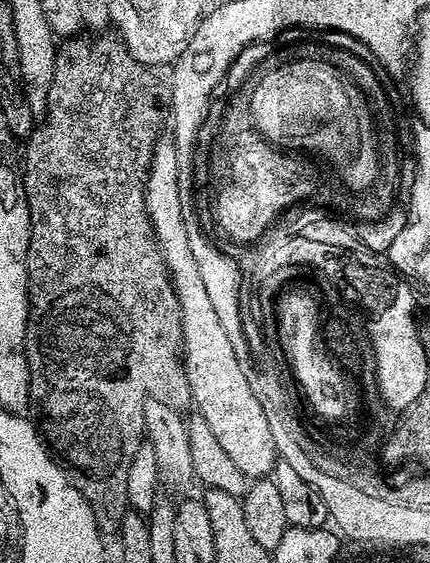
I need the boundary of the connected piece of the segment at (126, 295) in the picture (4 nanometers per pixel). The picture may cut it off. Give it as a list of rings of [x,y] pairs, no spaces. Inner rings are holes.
[[[97,34],[92,38],[94,40],[69,38],[57,48],[54,77],[51,81],[50,93],[47,95],[46,112],[40,123],[34,127],[28,140],[24,141],[23,144],[23,148],[25,148],[25,156],[23,152],[23,183],[25,185],[25,197],[29,203],[29,317],[27,318],[27,326],[25,327],[25,357],[27,358],[27,370],[29,371],[29,411],[37,425],[37,431],[41,433],[46,445],[74,473],[78,473],[82,467],[95,470],[95,472],[105,472],[105,470],[111,470],[111,466],[121,466],[119,472],[123,472],[123,466],[127,464],[127,460],[135,458],[135,450],[139,450],[139,446],[146,439],[145,423],[143,422],[143,406],[145,405],[147,397],[159,396],[162,398],[174,398],[173,396],[181,395],[185,398],[189,396],[189,386],[185,383],[185,365],[181,350],[181,307],[177,301],[177,292],[173,288],[173,282],[169,278],[169,271],[165,268],[165,263],[161,261],[160,252],[157,251],[157,242],[153,238],[153,227],[149,221],[147,210],[145,209],[145,180],[149,176],[149,163],[153,157],[153,146],[156,144],[158,136],[162,135],[163,128],[161,128],[161,123],[164,120],[166,123],[166,109],[170,107],[173,98],[173,69],[168,64],[144,64],[135,58],[131,58],[127,46],[116,35]]]

